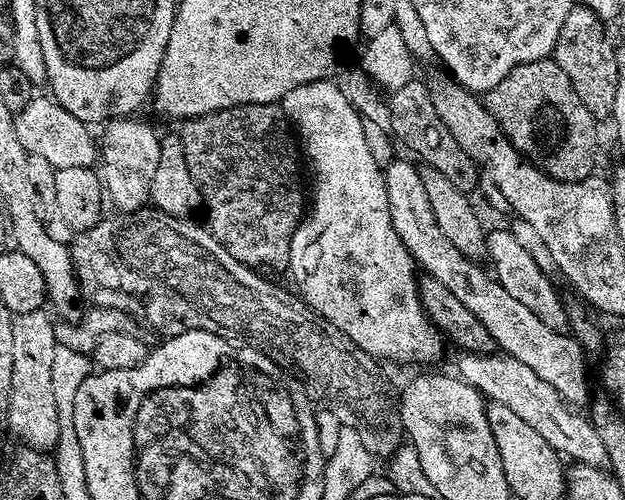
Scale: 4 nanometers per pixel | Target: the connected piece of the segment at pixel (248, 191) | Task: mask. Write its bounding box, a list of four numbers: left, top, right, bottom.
[178,103,306,271]

